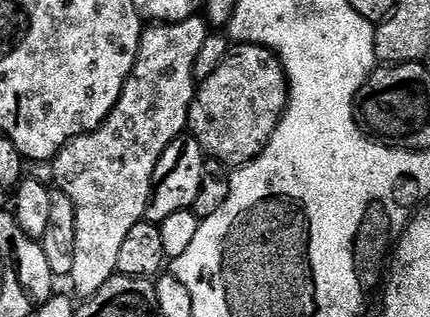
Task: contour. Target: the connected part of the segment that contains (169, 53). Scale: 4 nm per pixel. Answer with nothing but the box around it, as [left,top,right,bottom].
[52,16,208,300]

